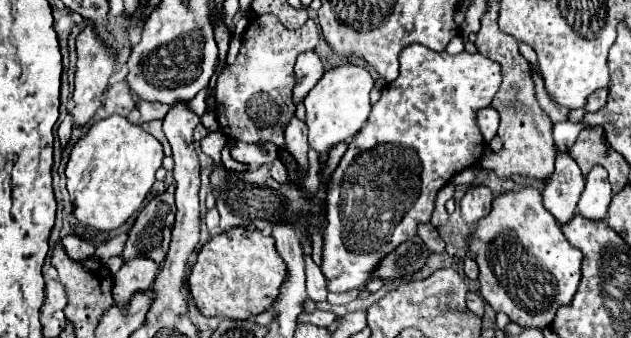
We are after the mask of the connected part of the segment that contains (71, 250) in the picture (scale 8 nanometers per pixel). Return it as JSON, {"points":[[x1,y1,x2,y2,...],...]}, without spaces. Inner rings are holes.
{"points":[[64,237,60,243,62,243,66,255,74,261,84,261,84,259,90,259,94,255,94,245,86,243,78,237]]}

